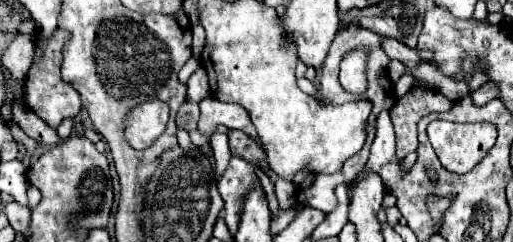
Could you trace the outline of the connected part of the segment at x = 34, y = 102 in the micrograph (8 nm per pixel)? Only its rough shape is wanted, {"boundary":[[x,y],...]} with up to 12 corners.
{"boundary":[[55,30],[25,78],[23,100],[57,128],[81,110],[79,92],[63,82],[69,32]]}

